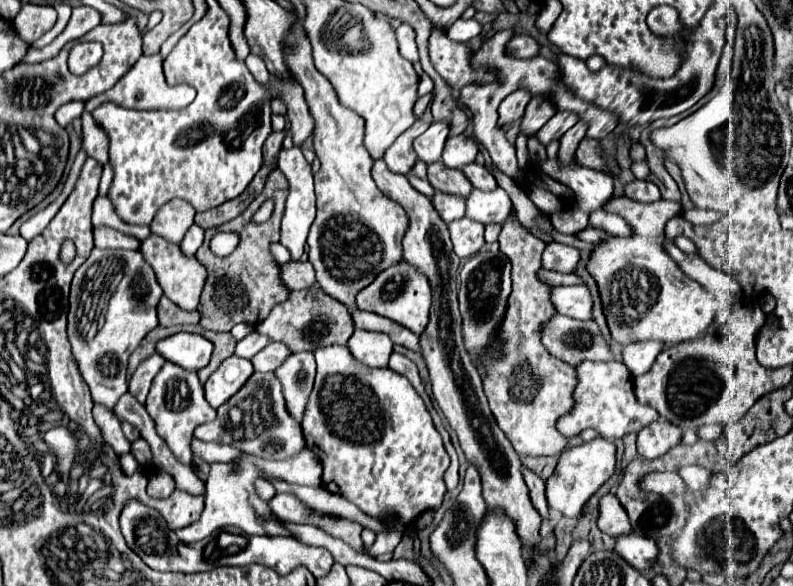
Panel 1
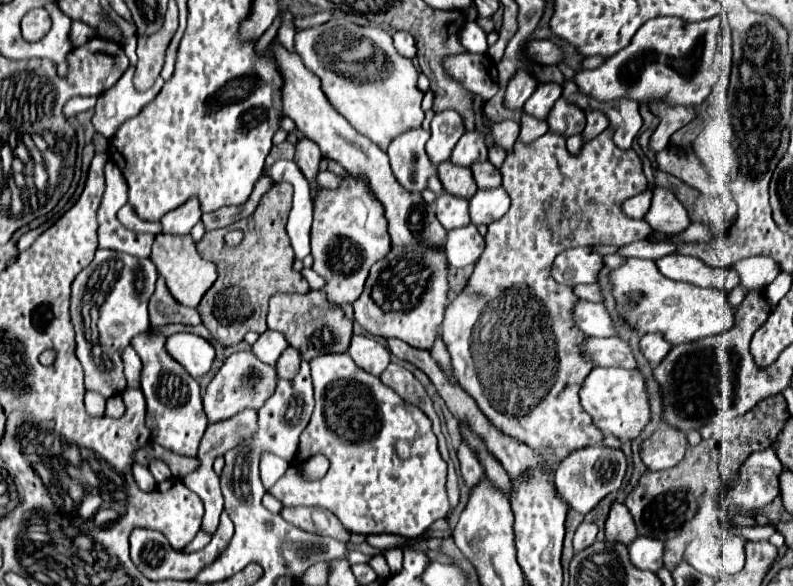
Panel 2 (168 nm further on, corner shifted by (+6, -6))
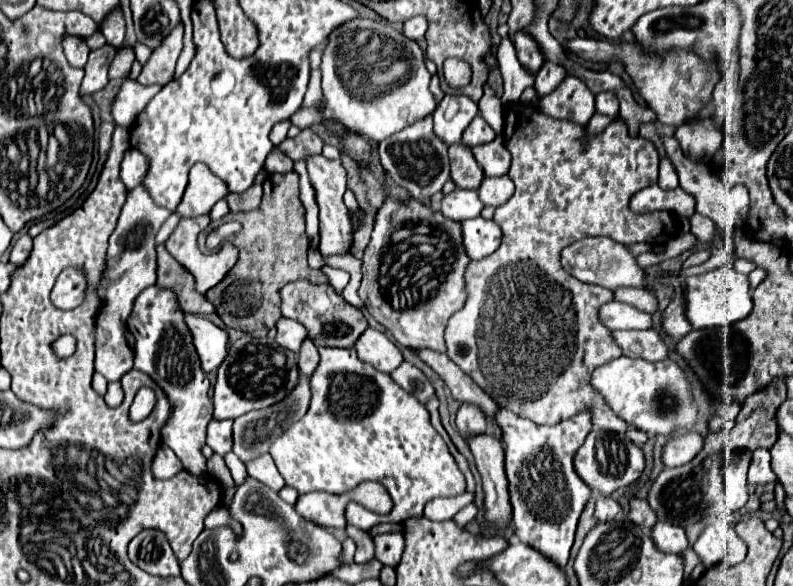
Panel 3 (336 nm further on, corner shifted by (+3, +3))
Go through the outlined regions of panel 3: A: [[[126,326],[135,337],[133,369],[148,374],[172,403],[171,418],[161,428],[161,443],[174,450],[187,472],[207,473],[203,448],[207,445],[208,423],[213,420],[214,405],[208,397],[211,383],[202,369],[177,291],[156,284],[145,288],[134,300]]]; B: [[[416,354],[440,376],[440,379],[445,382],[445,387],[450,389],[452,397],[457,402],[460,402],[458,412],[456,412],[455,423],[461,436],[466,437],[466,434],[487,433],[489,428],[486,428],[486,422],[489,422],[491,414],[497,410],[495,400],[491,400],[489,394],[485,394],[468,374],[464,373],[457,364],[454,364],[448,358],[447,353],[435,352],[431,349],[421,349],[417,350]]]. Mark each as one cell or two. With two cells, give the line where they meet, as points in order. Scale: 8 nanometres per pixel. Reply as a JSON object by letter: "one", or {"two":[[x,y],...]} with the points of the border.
{"A":"one","B":{"two":[[460,403],[466,401],[475,404],[488,418]]}}

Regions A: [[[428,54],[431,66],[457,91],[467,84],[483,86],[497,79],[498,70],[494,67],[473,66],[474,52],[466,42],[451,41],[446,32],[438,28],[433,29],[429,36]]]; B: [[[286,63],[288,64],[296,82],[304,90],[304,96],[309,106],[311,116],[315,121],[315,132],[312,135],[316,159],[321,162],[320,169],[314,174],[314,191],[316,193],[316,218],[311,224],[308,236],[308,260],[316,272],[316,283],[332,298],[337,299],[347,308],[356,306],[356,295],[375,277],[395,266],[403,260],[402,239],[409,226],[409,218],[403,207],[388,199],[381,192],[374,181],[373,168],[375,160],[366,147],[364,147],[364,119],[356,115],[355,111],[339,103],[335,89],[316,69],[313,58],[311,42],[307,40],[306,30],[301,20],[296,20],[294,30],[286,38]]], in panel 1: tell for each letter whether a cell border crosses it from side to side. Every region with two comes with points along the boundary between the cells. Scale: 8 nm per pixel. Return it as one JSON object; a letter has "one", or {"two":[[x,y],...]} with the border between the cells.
{"A":"one","B":"one"}

